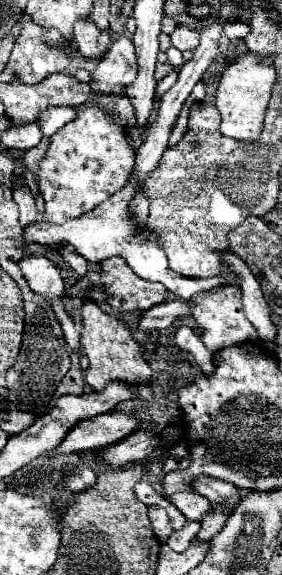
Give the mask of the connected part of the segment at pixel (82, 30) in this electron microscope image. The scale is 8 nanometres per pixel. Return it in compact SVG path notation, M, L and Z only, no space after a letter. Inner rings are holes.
M79 20L75 24L75 38L73 38L79 54L87 60L97 62L111 44L111 36L101 32L91 20Z

